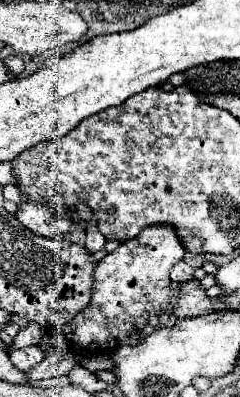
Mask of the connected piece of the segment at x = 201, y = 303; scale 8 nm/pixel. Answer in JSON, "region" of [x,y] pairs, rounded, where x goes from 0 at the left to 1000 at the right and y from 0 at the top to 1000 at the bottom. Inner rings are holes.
{"region":[[[796,703],[788,713],[763,713],[738,743],[738,768],[729,768],[729,793],[738,798],[829,798],[846,788],[871,788],[904,773],[921,773],[921,753],[879,753],[863,748],[854,728],[838,728],[829,708]]]}

